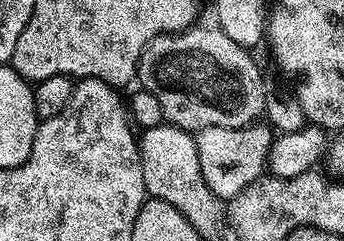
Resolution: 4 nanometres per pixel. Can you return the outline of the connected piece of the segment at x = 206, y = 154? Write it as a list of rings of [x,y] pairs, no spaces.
[[[255,121],[249,127],[205,127],[194,135],[194,144],[200,157],[200,173],[208,181],[208,189],[224,201],[238,196],[257,179],[263,178],[270,161],[270,147],[276,135],[269,126]]]

